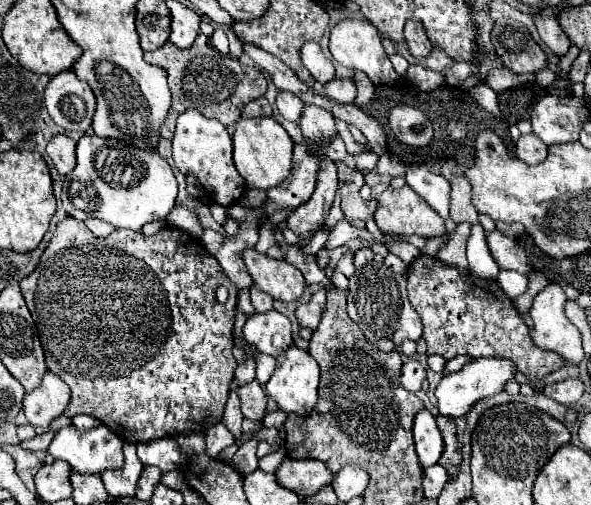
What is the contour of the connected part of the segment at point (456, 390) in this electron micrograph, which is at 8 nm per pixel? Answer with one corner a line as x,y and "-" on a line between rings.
479,357
467,363
461,371
445,375
439,385
435,387
435,397
437,397
437,409
441,415
451,415
451,417
463,417
467,415
475,403
493,397
505,389
509,381
515,379
517,365
511,359
503,357

